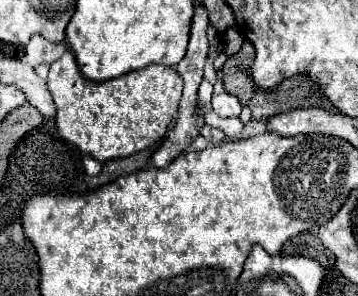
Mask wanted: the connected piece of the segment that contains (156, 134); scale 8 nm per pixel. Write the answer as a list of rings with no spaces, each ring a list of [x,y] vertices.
[[[65,51],[65,55],[49,67],[47,85],[57,107],[55,123],[59,135],[101,163],[129,157],[159,143],[177,115],[183,91],[177,71],[155,63],[105,83],[91,83],[79,75],[71,51]]]

